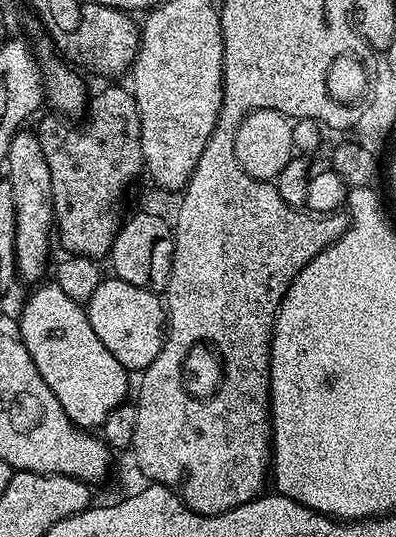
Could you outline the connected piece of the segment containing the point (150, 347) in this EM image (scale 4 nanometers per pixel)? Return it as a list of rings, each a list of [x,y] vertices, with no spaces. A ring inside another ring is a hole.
[[[106,278],[96,294],[92,294],[85,309],[86,317],[92,322],[92,330],[96,330],[96,338],[100,338],[100,342],[112,350],[112,358],[128,370],[147,368],[156,354],[160,354],[166,334],[166,309],[159,293],[117,278]]]

